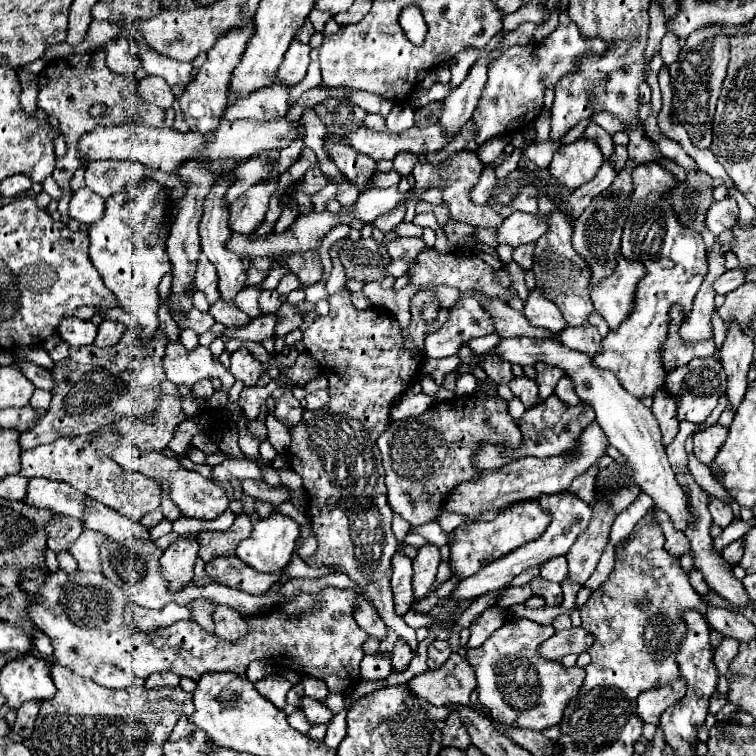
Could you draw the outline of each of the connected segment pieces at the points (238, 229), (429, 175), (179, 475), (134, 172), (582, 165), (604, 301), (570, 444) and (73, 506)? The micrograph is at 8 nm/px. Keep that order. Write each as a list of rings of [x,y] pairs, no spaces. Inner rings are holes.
[[[276,178],[270,182],[260,182],[252,186],[248,192],[242,194],[242,198],[236,200],[236,204],[230,206],[230,218],[228,226],[232,234],[252,234],[260,222],[264,222],[264,214],[268,210],[268,200],[272,192],[276,190]]]
[[[460,150],[452,156],[448,156],[444,162],[438,162],[438,164],[432,164],[432,162],[424,162],[424,164],[416,164],[414,166],[414,178],[416,178],[416,184],[414,188],[410,190],[414,196],[414,200],[420,200],[420,194],[430,190],[430,188],[440,188],[442,190],[442,198],[444,198],[444,206],[450,210],[450,218],[456,220],[456,222],[464,222],[464,224],[470,224],[474,228],[480,227],[499,227],[504,218],[495,212],[492,208],[488,208],[488,204],[484,206],[478,206],[470,200],[470,192],[472,188],[478,184],[478,170],[482,170],[482,162],[478,158],[476,152],[472,150]]]
[[[122,438],[122,442],[118,444],[116,452],[112,454],[112,460],[118,462],[120,466],[124,466],[124,468],[130,470],[130,472],[140,472],[140,474],[144,474],[144,476],[156,480],[162,488],[168,488],[168,490],[170,490],[170,492],[168,492],[170,500],[172,500],[172,502],[182,510],[182,514],[188,516],[188,518],[212,520],[212,518],[220,516],[220,514],[228,508],[228,504],[230,504],[230,500],[226,498],[224,490],[222,490],[214,480],[208,480],[208,478],[200,476],[198,472],[184,468],[176,458],[170,458],[170,456],[166,456],[166,454],[162,454],[162,452],[144,454],[144,452],[140,452],[140,450],[136,448],[136,444],[132,444],[128,438]]]
[[[100,160],[90,162],[86,168],[86,186],[100,194],[104,200],[112,194],[124,190],[126,182],[141,182],[149,175],[139,162],[124,162],[124,160]]]
[[[578,138],[572,144],[560,146],[550,162],[550,174],[558,184],[564,184],[570,190],[576,190],[580,184],[586,184],[596,174],[596,168],[604,162],[604,156],[592,138]]]
[[[618,252],[612,274],[602,282],[592,284],[590,296],[594,310],[604,316],[612,330],[618,330],[620,322],[630,316],[636,302],[636,286],[644,272],[646,268],[640,260],[628,260]]]
[[[548,396],[544,404],[538,404],[524,412],[520,420],[520,430],[524,436],[524,448],[520,452],[514,452],[514,456],[536,456],[536,458],[548,458],[548,456],[560,456],[562,452],[568,452],[576,446],[576,438],[582,434],[582,430],[594,422],[594,414],[590,416],[584,412],[584,406],[568,406],[560,402],[558,396]]]
[[[32,478],[28,484],[26,504],[32,504],[36,508],[52,508],[84,524],[86,498],[88,496],[84,496],[70,484],[48,480],[48,478]]]

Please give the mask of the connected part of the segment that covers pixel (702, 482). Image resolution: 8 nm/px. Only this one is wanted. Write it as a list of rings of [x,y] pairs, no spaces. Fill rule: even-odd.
[[[688,456],[688,468],[692,473],[694,479],[698,485],[706,491],[710,496],[720,498],[723,502],[726,502],[734,513],[733,522],[739,520],[741,507],[734,502],[722,485],[712,476],[710,469],[702,464],[696,456]]]

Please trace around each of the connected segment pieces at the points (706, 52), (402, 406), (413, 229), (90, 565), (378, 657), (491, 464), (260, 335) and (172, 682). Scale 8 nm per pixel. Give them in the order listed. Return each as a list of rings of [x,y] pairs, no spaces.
[[[708,24],[694,30],[686,38],[686,46],[682,48],[678,60],[670,66],[672,78],[672,94],[674,94],[674,114],[680,124],[688,130],[692,142],[700,148],[708,148],[712,142],[712,116],[716,110],[716,100],[720,94],[722,80],[726,76],[726,66],[730,60],[730,36],[722,32],[724,26]]]
[[[408,392],[406,396],[400,396],[400,398],[394,402],[392,418],[394,418],[394,420],[402,420],[402,418],[420,416],[420,414],[424,414],[432,404],[434,404],[434,400],[432,400],[428,394]]]
[[[402,222],[394,232],[398,236],[422,236],[422,228],[420,226],[414,226],[412,222]]]
[[[84,530],[80,538],[70,546],[70,554],[78,562],[78,570],[82,572],[102,572],[100,566],[100,546],[106,542],[106,536],[100,532]]]
[[[366,654],[360,662],[360,676],[364,680],[382,680],[392,670],[392,654]]]
[[[488,444],[488,448],[480,448],[480,452],[476,454],[476,466],[482,470],[496,470],[500,466],[504,466],[508,460],[504,458],[500,448],[492,448]]]
[[[270,312],[270,314],[264,314],[264,316],[254,318],[244,328],[226,328],[224,334],[228,338],[242,338],[242,340],[264,342],[268,338],[274,338],[274,334],[276,334],[276,322],[278,322],[276,312]]]
[[[158,672],[158,674],[152,674],[146,678],[146,688],[164,688],[164,686],[178,686],[180,678],[174,674],[174,672]]]

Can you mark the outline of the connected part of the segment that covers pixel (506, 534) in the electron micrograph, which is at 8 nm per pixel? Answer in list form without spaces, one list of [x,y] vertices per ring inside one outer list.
[[[526,500],[500,512],[498,518],[492,522],[474,522],[474,524],[458,526],[454,530],[456,540],[450,546],[450,560],[448,560],[452,576],[458,576],[460,580],[464,580],[466,576],[474,576],[482,566],[510,554],[512,550],[532,540],[538,540],[548,524],[550,524],[548,512],[544,512],[536,500]]]

